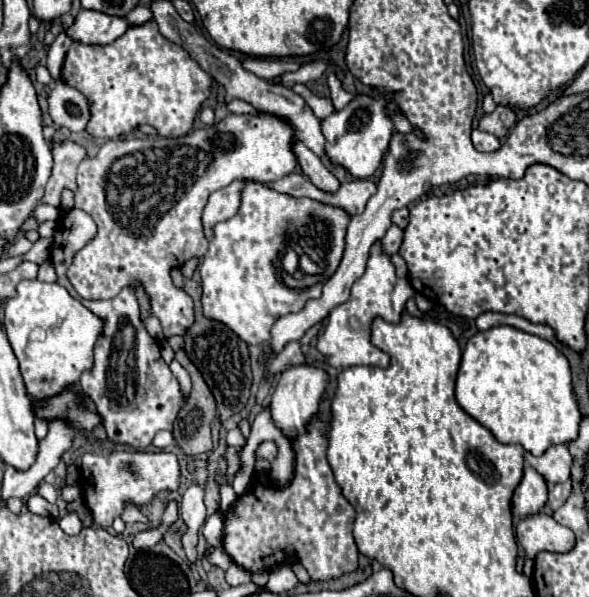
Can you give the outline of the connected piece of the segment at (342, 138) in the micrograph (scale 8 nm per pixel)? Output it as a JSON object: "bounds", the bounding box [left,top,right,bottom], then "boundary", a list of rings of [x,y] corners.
{"bounds":[322,88,394,178],"boundary":[[[370,88],[366,94],[356,94],[348,106],[340,112],[332,112],[322,120],[322,132],[326,138],[326,156],[332,164],[340,164],[354,178],[370,178],[382,162],[384,152],[388,150],[390,136],[394,132],[394,124],[390,118],[390,104],[394,102],[394,92]]]}

